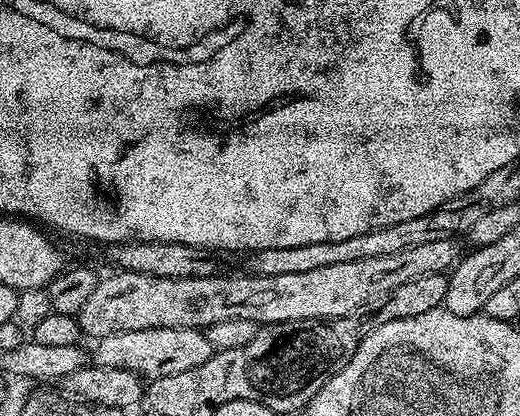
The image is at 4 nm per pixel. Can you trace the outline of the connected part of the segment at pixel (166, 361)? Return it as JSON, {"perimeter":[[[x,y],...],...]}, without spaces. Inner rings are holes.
{"perimeter":[[[144,328],[140,332],[116,332],[97,339],[97,365],[122,368],[143,380],[160,376],[173,376],[176,372],[188,372],[188,368],[200,368],[215,352],[202,330],[192,328]]]}

